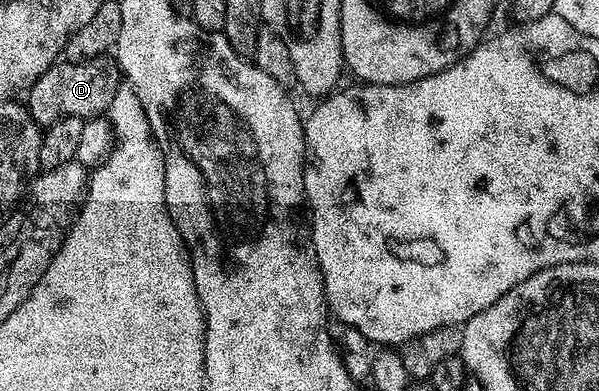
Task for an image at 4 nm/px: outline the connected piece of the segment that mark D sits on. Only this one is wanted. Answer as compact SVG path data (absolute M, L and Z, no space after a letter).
M101 55L92 61L67 63L59 61L49 67L36 82L28 88L30 116L39 124L46 125L63 116L71 115L81 119L97 119L105 116L120 93L120 72L113 58Z

